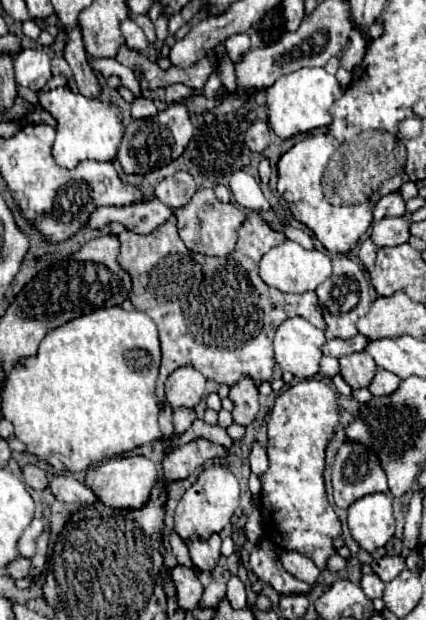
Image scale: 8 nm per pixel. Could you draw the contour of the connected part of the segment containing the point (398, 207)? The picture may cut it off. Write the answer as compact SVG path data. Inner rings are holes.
M389 193L379 199L375 205L375 221L381 221L383 217L401 217L405 213L405 201L399 193Z

